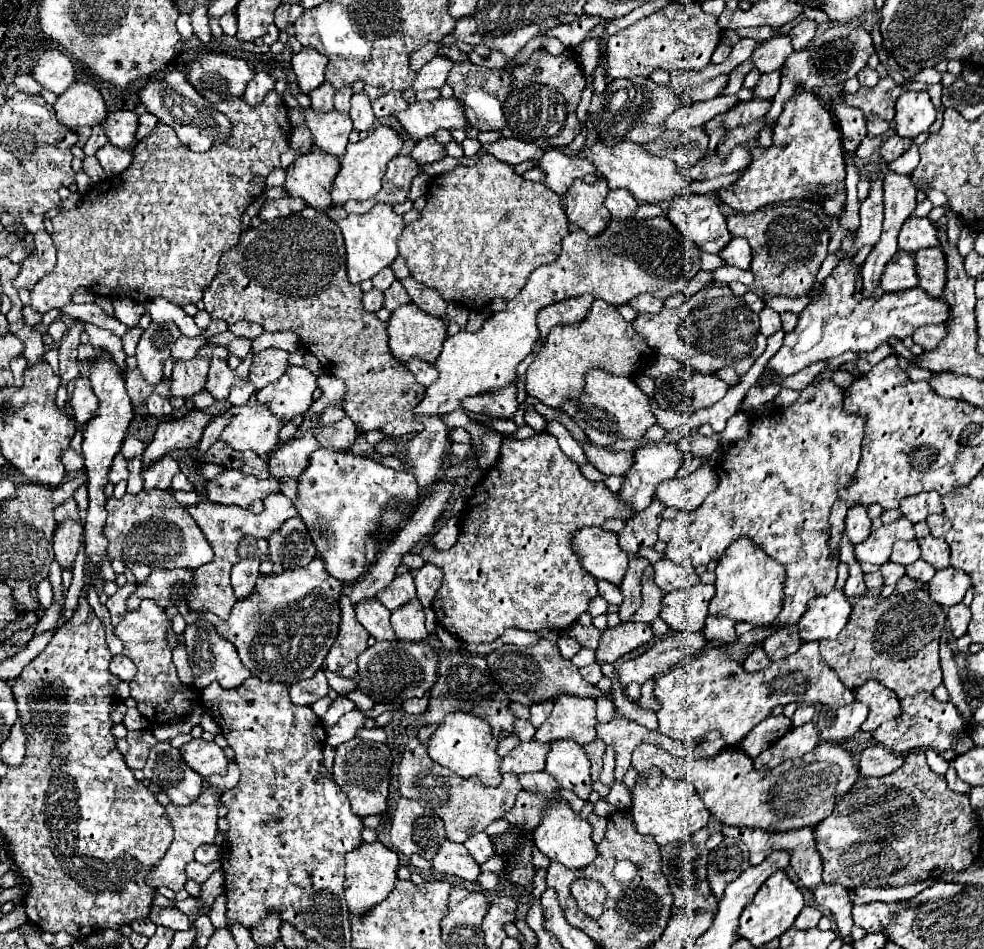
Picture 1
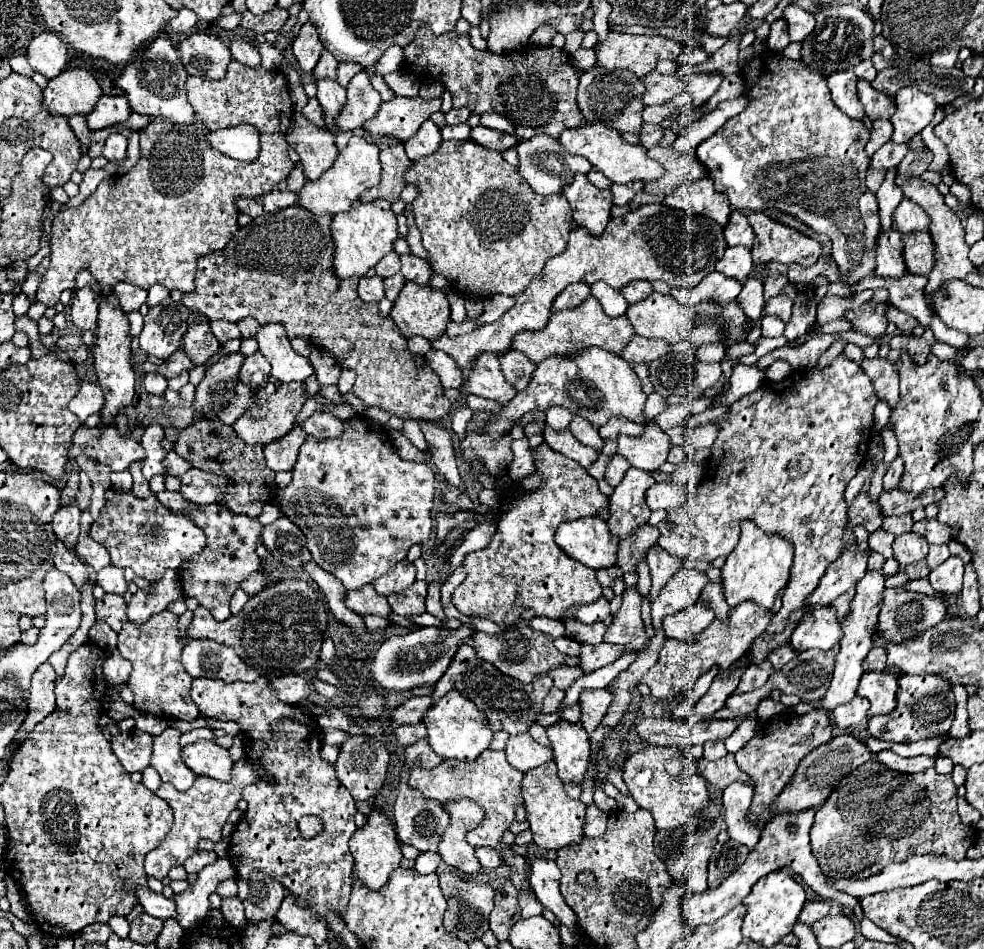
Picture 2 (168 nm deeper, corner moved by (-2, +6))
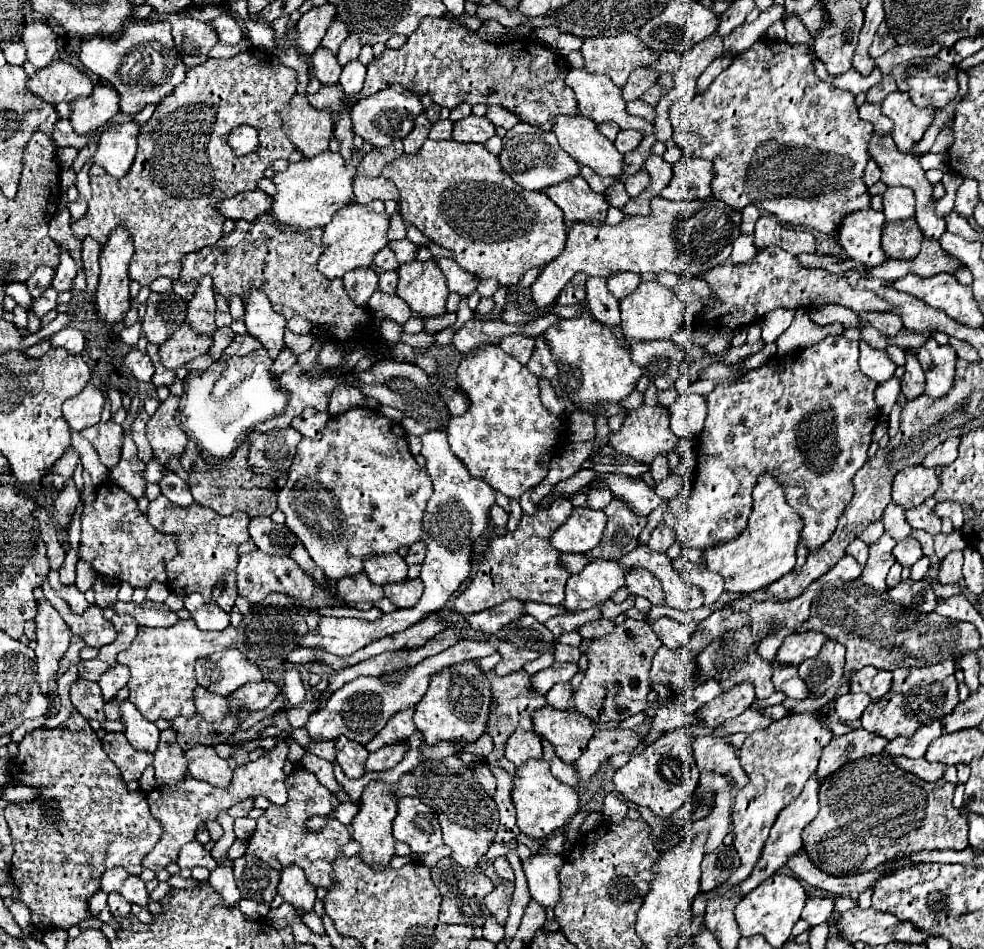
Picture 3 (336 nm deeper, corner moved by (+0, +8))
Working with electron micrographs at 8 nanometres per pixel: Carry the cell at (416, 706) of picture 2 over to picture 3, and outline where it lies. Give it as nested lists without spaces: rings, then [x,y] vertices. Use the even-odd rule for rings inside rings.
[[[414,706],[394,714],[388,720],[388,724],[366,744],[366,750],[374,752],[374,750],[378,750],[382,746],[388,746],[392,742],[406,742],[416,730],[416,726],[412,722],[412,716],[414,716]]]

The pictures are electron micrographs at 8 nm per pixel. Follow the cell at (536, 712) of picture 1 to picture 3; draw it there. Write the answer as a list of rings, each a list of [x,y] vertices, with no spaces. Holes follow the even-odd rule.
[[[556,684],[548,694],[546,700],[550,706],[556,706],[558,710],[568,710],[570,708],[570,698],[572,698],[574,690],[570,684]]]

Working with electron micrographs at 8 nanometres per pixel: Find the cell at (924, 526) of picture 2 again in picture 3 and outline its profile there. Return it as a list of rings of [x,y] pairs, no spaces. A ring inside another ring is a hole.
[[[920,504],[912,510],[906,510],[906,520],[912,528],[920,528],[920,530],[932,534],[932,536],[940,532],[940,524],[942,524],[940,518],[934,514],[934,510],[924,506],[924,504]]]

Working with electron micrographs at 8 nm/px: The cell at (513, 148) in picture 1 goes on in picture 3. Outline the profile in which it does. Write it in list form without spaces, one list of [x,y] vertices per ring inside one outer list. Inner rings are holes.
[[[466,116],[458,122],[454,122],[452,138],[456,142],[486,142],[490,136],[494,136],[494,124],[486,116]]]

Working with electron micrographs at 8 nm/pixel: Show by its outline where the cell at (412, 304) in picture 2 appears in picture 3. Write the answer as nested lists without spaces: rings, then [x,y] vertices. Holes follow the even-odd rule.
[[[434,258],[420,262],[412,260],[398,268],[398,290],[396,294],[406,300],[410,310],[420,318],[446,314],[448,286],[442,270]]]

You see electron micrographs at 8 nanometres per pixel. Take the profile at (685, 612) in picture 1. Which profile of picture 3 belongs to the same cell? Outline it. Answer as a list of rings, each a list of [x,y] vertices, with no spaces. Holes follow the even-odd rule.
[[[660,618],[660,620],[652,622],[652,630],[662,640],[662,646],[670,648],[670,650],[684,646],[688,642],[688,638],[694,634],[694,628],[696,628],[694,622],[682,624],[672,618]]]

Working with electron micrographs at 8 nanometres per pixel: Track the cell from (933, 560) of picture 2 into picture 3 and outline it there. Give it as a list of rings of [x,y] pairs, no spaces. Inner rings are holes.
[[[950,532],[950,534],[936,534],[934,536],[934,550],[936,550],[936,554],[940,556],[940,558],[944,558],[948,552],[952,552],[952,550],[956,550],[956,548],[960,548],[960,550],[964,550],[968,544],[966,544],[966,540],[964,540],[964,536],[960,534],[960,532]]]

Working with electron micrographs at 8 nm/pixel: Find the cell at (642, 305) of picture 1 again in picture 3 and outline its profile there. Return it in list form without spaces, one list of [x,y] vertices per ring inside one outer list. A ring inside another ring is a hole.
[[[622,272],[622,274],[612,274],[612,278],[606,280],[608,284],[608,290],[610,294],[620,300],[624,298],[626,294],[634,292],[636,286],[640,284],[640,274],[634,274],[634,272]]]

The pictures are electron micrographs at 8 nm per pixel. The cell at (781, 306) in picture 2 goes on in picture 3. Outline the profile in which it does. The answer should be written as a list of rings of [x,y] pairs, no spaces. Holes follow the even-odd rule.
[[[798,308],[796,316],[794,316],[794,330],[786,330],[784,336],[780,336],[776,340],[776,354],[778,356],[786,356],[786,354],[794,354],[800,352],[808,346],[818,344],[824,336],[842,336],[844,334],[844,326],[842,324],[828,324],[828,326],[820,326],[816,322],[812,322],[812,318],[808,316],[808,312],[804,308]]]

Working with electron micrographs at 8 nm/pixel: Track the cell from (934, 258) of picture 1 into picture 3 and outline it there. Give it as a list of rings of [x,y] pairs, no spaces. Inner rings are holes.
[[[906,218],[904,222],[886,222],[882,230],[882,250],[886,256],[898,260],[914,260],[920,252],[924,236],[920,234],[920,226],[916,226],[916,218]]]

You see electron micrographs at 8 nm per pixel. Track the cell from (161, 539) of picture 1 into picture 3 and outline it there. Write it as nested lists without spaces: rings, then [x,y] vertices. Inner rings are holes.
[[[110,480],[98,488],[92,506],[84,504],[80,544],[80,558],[90,562],[98,574],[118,582],[128,582],[132,588],[148,588],[152,580],[164,584],[164,566],[172,556],[176,556],[176,542],[170,536],[154,530],[148,518],[138,512],[136,500]]]

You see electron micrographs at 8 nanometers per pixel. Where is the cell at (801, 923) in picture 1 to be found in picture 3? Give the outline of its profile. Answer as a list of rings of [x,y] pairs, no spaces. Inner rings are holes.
[[[812,898],[806,902],[802,910],[802,920],[806,920],[810,926],[818,926],[828,922],[832,910],[834,910],[832,898]]]

